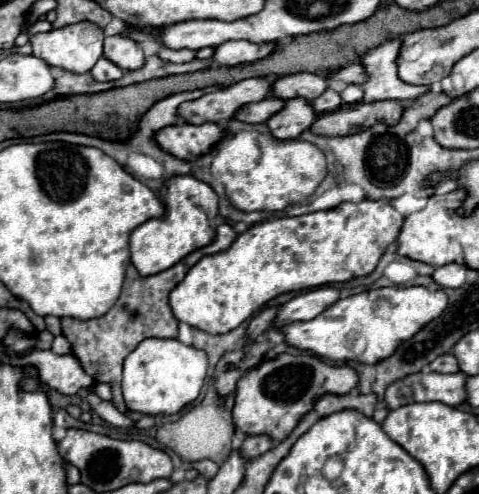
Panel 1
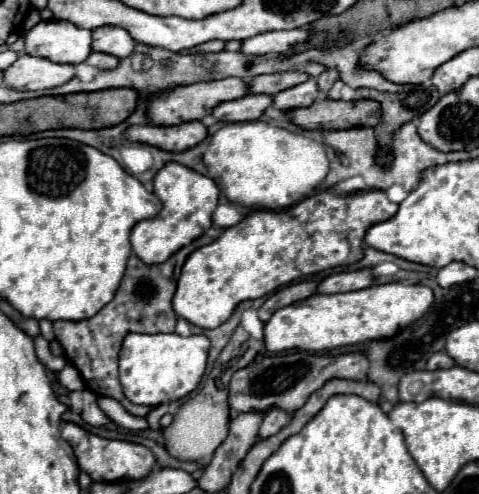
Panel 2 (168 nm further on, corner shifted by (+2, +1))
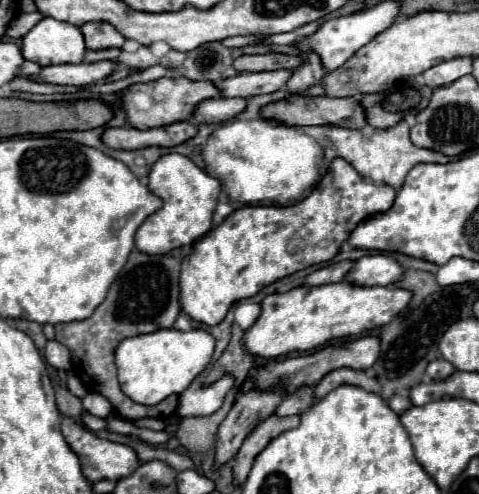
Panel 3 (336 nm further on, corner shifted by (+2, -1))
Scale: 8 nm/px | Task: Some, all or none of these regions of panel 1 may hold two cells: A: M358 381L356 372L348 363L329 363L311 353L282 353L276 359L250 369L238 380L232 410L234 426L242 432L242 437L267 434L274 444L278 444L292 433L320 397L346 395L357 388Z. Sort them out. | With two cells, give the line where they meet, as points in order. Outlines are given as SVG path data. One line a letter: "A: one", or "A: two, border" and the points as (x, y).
A: one

